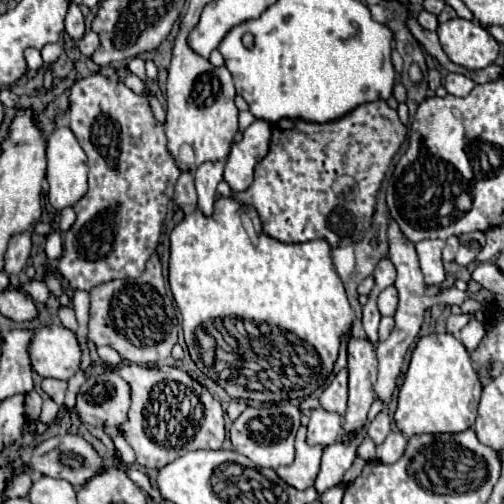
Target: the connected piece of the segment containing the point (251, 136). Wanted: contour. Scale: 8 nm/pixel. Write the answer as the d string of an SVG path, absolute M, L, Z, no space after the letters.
M255 120L247 130L243 130L243 140L231 146L225 164L225 182L233 192L243 192L251 186L257 162L269 152L269 140L269 124L265 120Z

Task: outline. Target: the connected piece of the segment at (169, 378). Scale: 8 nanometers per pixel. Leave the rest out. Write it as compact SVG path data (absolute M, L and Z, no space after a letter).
M93 364L91 376L115 372L131 388L131 406L127 422L119 426L121 434L135 452L135 462L143 468L159 470L189 450L219 450L225 440L225 410L221 402L209 394L187 372L171 366L139 366L119 364L115 368Z

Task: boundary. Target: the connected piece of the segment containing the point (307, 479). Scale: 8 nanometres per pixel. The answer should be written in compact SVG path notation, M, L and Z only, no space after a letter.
M301 426L295 438L295 462L291 466L283 466L277 470L277 476L297 490L305 490L313 486L323 454L323 446L307 444L305 434L307 430Z

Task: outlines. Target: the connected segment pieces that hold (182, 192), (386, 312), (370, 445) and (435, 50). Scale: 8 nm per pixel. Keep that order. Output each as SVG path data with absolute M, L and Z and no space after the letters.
M189 170L181 172L177 186L175 186L175 202L177 206L187 206L187 204L195 204L197 202L197 192L195 192L195 184L193 184L193 174Z
M387 286L379 294L379 312L381 312L381 316L393 316L395 308L397 308L397 288Z
M365 438L361 446L357 448L357 456L363 458L365 462L373 462L375 460L375 442L371 438Z
M409 16L409 18L407 18L407 28L409 28L409 32L415 36L415 40L417 40L433 58L437 58L437 60L441 62L443 68L447 68L449 72L463 72L463 74L467 72L467 70L463 70L461 66L457 66L457 64L453 64L451 60L447 60L447 54L443 52L437 34L435 34L435 32L429 32L429 30L423 30L423 28L419 26L419 22L417 22L415 16Z

